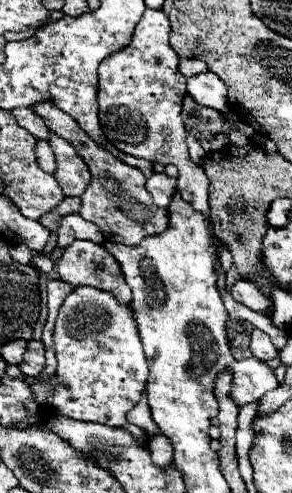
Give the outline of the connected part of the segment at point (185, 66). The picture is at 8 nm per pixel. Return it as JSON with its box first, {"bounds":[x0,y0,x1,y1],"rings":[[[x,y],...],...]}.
{"bounds":[180,59,208,77],"rings":[[[180,59],[180,69],[182,69],[182,75],[190,77],[190,75],[196,75],[200,71],[208,71],[208,65],[204,61],[198,61],[198,59]]]}

